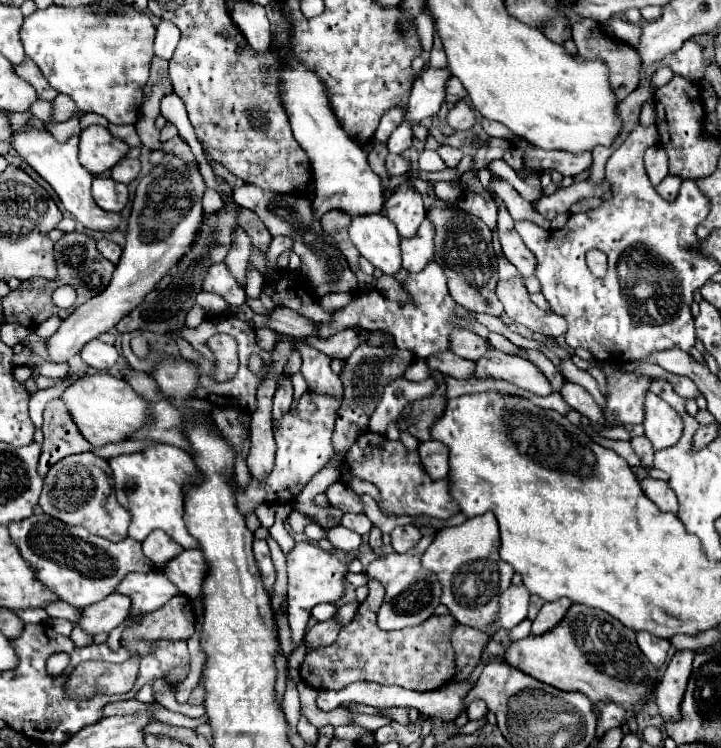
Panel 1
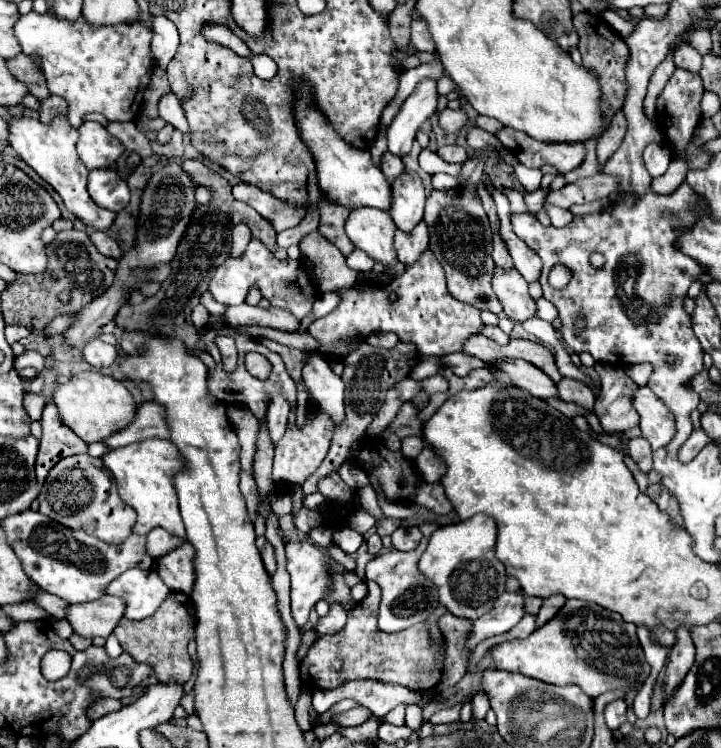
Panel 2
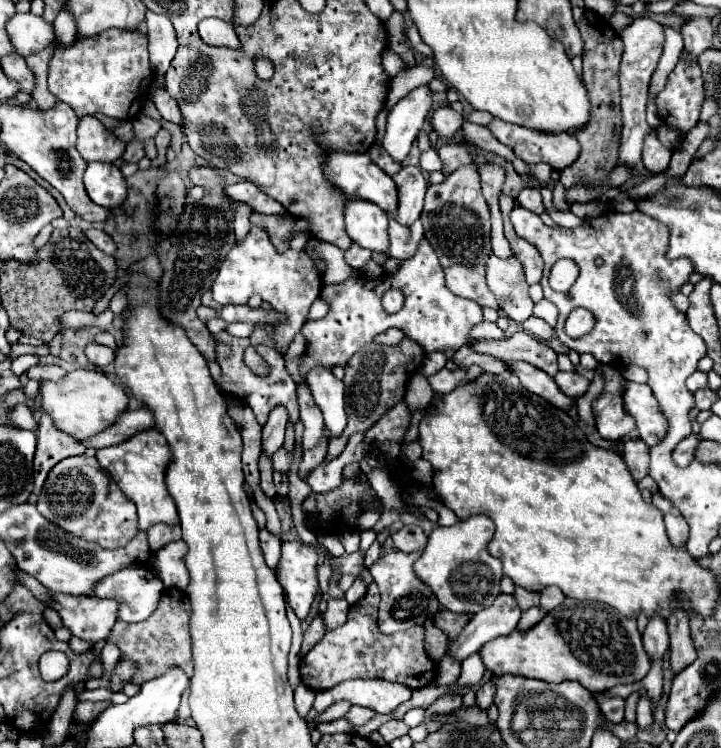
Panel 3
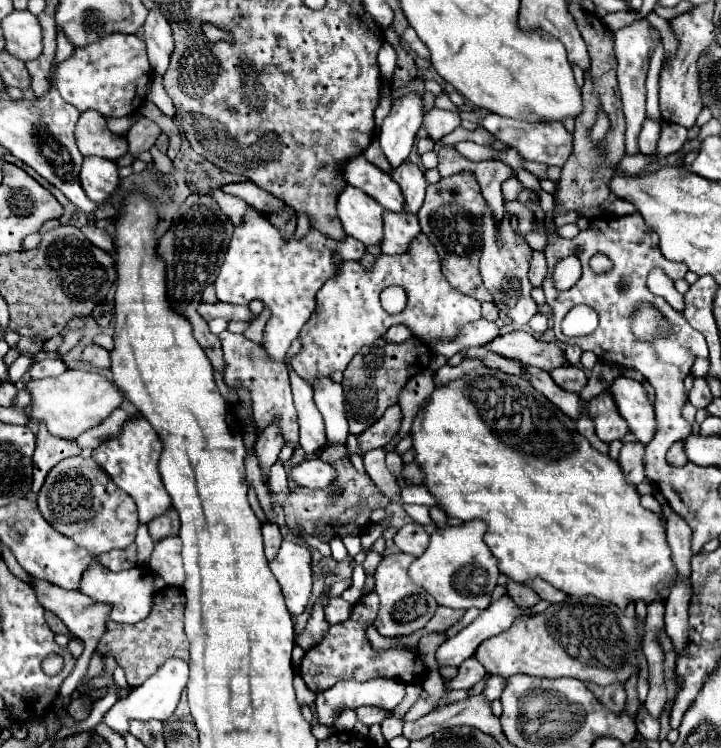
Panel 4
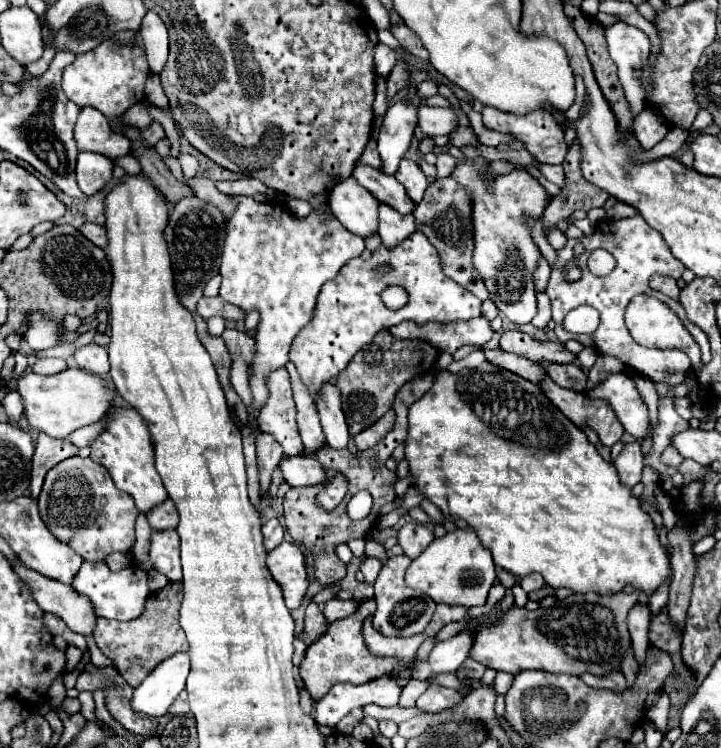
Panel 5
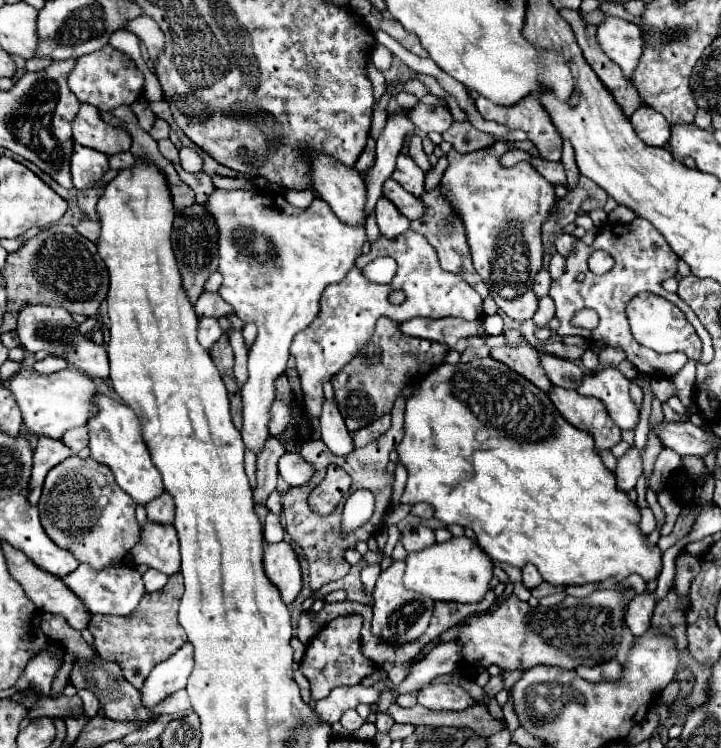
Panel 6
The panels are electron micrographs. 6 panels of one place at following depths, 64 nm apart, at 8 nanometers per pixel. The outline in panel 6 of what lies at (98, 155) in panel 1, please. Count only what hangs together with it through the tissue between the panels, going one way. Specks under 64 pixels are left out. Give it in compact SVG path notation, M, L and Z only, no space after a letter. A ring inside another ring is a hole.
M82 104L74 122L74 142L92 150L98 150L106 156L130 150L130 134L120 128L112 128L106 124L98 112L98 108L90 104Z

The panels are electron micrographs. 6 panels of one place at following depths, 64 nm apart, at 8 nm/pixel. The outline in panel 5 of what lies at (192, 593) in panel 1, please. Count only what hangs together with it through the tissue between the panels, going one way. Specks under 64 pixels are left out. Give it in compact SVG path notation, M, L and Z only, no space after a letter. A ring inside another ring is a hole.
M176 530L152 532L152 546L150 546L150 562L152 568L162 572L168 582L182 580L182 566L180 566L180 538Z

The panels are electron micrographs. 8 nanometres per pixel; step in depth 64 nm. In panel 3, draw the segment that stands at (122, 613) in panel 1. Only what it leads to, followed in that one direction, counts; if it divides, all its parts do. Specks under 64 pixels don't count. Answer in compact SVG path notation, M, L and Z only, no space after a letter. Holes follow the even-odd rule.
M52 594L54 602L52 608L60 614L62 622L72 630L74 636L88 640L94 644L96 640L106 640L110 636L110 630L114 622L118 620L118 602L110 598L74 598L68 594Z

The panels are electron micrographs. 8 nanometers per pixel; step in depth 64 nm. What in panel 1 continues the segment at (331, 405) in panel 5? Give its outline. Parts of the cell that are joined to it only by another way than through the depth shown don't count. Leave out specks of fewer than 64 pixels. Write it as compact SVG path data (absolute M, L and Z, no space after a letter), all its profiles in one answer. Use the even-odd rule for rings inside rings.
M306 342L296 344L298 354L302 356L302 374L308 382L308 388L318 392L328 392L334 396L342 396L342 382L330 370L330 358L320 350L308 346Z

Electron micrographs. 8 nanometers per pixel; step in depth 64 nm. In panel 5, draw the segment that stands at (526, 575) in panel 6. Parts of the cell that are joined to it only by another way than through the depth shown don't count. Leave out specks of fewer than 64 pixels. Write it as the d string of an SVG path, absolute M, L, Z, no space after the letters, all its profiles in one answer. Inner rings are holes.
M530 574L530 576L526 576L526 578L520 582L520 586L522 586L526 592L532 592L532 590L544 588L546 582L544 582L544 578L542 578L540 574Z

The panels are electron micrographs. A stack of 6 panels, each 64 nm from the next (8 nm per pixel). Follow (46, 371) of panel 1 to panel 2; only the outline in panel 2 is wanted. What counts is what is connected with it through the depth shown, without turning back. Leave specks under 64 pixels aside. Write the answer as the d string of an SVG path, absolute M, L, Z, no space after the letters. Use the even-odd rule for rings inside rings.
M30 350L30 352L24 352L22 356L18 356L18 358L14 360L14 368L16 368L16 370L22 370L22 368L26 368L26 366L32 366L32 368L36 368L38 372L42 372L42 370L44 370L44 356L38 354L38 352L34 352L34 350Z

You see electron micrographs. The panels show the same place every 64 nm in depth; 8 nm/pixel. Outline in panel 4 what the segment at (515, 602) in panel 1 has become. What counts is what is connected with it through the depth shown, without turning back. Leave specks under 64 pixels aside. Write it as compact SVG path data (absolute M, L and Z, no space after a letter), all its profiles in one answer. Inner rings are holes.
M502 596L500 600L492 602L482 614L462 628L454 638L448 638L436 652L436 660L440 666L460 666L466 658L470 658L478 644L484 640L508 630L514 620L522 614L522 610L514 604L510 596Z

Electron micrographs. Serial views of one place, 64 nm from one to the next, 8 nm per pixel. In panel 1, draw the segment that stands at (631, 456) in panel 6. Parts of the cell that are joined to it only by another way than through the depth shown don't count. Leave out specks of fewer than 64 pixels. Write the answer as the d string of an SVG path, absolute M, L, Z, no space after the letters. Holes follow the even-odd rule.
M638 436L638 438L632 438L630 442L632 442L634 452L640 456L640 460L642 460L646 466L650 466L652 460L654 460L654 448L652 448L650 440L648 440L646 436Z

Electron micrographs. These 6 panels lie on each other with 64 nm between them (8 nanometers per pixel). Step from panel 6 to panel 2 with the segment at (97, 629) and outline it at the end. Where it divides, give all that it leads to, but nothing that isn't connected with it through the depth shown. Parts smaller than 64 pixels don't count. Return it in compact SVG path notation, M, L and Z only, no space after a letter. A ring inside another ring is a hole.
M172 592L166 602L156 610L156 614L144 620L122 618L114 630L124 652L128 652L136 662L146 662L154 666L154 676L160 682L180 682L184 684L192 674L192 660L188 656L188 642L194 638L196 614L192 598L182 592Z

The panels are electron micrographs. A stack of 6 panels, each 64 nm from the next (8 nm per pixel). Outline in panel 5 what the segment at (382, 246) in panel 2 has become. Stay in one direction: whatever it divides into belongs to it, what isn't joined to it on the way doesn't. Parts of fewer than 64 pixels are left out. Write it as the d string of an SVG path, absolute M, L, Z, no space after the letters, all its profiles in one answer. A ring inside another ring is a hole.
M352 176L332 186L330 210L352 234L362 238L378 234L378 200L368 190L362 190Z

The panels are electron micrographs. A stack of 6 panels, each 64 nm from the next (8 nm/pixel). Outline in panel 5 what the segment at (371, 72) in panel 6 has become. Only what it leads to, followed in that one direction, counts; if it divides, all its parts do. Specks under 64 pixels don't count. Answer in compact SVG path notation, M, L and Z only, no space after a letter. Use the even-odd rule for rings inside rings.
M376 78L376 100L374 100L374 114L384 116L388 110L388 98L386 98L386 78Z

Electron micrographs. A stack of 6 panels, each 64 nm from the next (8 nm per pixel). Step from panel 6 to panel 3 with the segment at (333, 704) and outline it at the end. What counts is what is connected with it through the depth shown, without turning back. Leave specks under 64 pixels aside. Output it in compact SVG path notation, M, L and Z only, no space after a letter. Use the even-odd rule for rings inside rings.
M346 680L330 690L316 692L314 710L320 714L340 700L372 708L378 714L390 714L398 704L406 702L412 690L386 680Z

